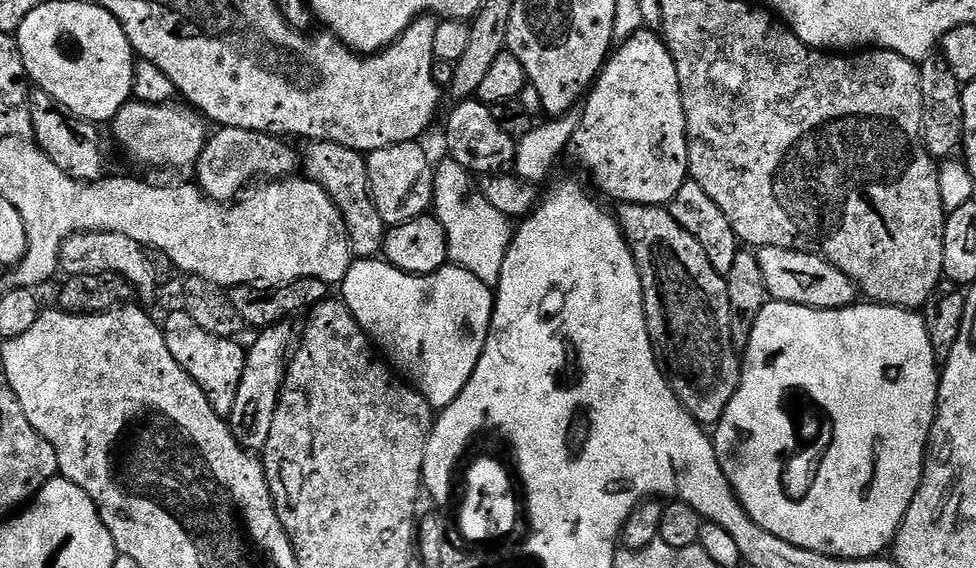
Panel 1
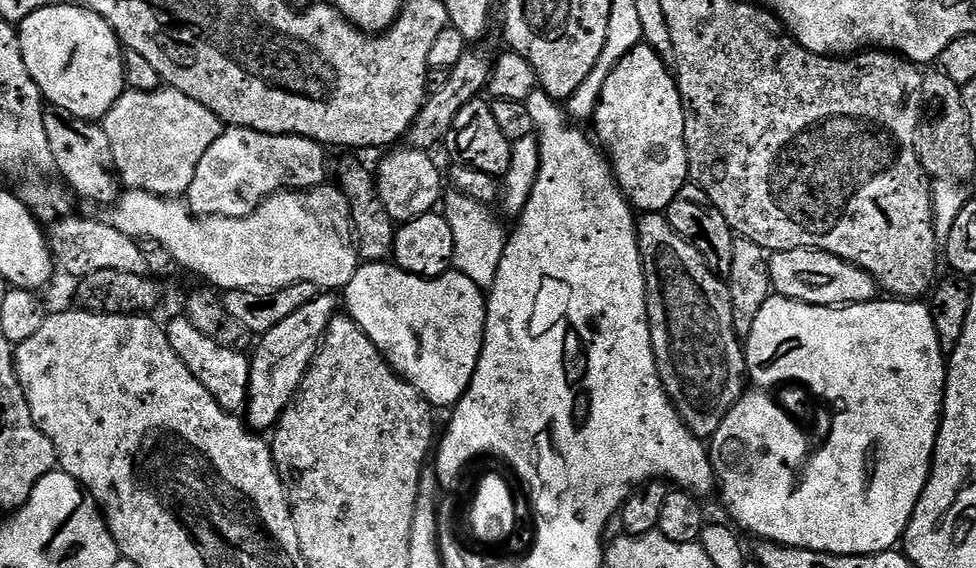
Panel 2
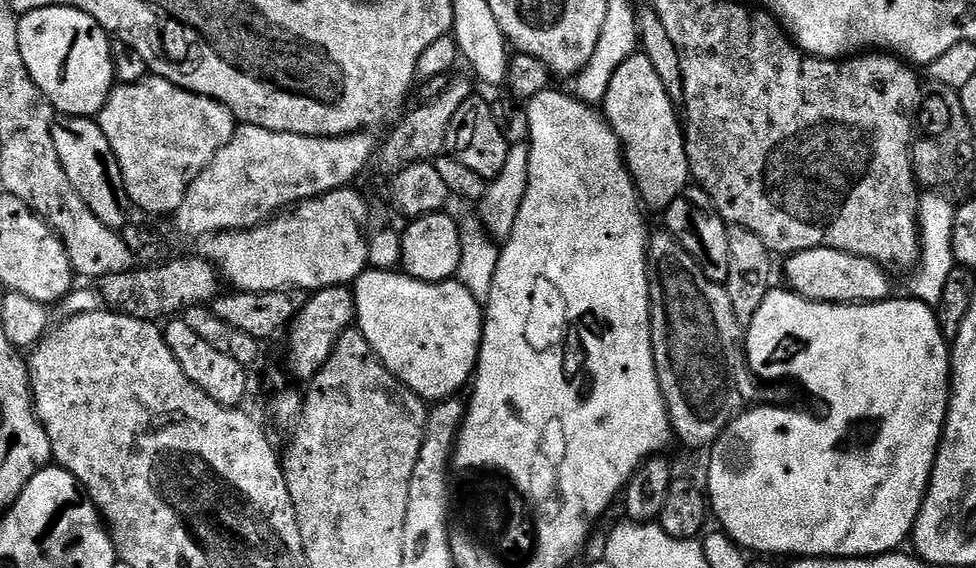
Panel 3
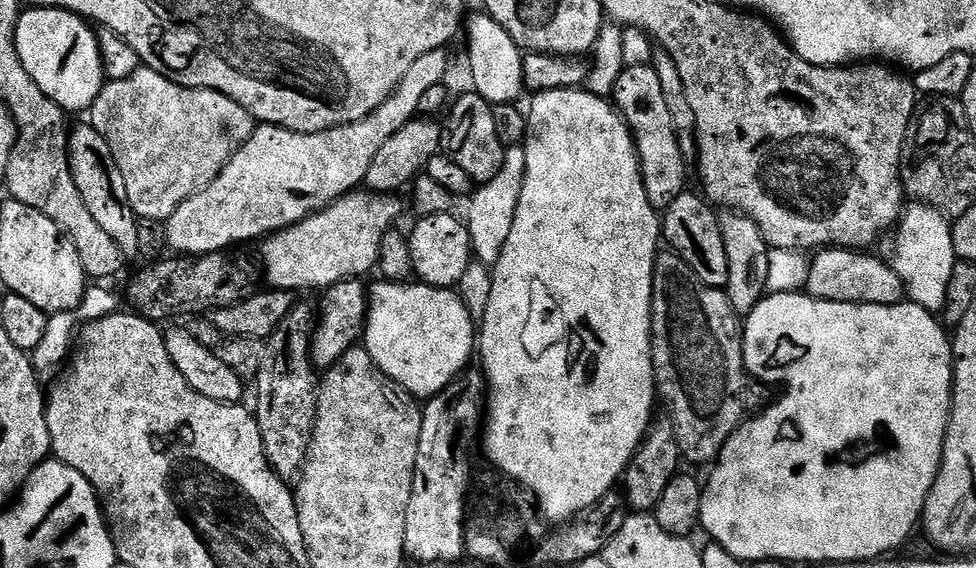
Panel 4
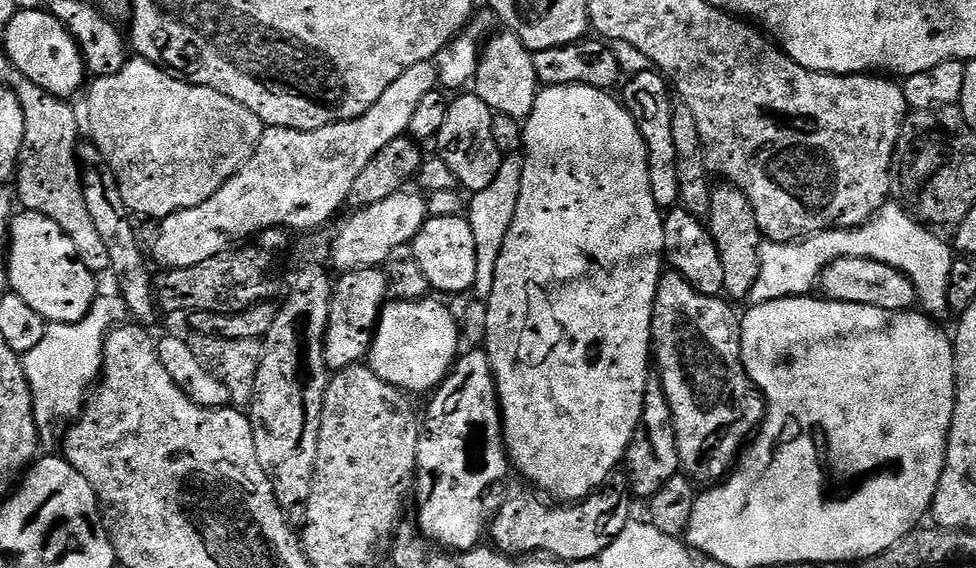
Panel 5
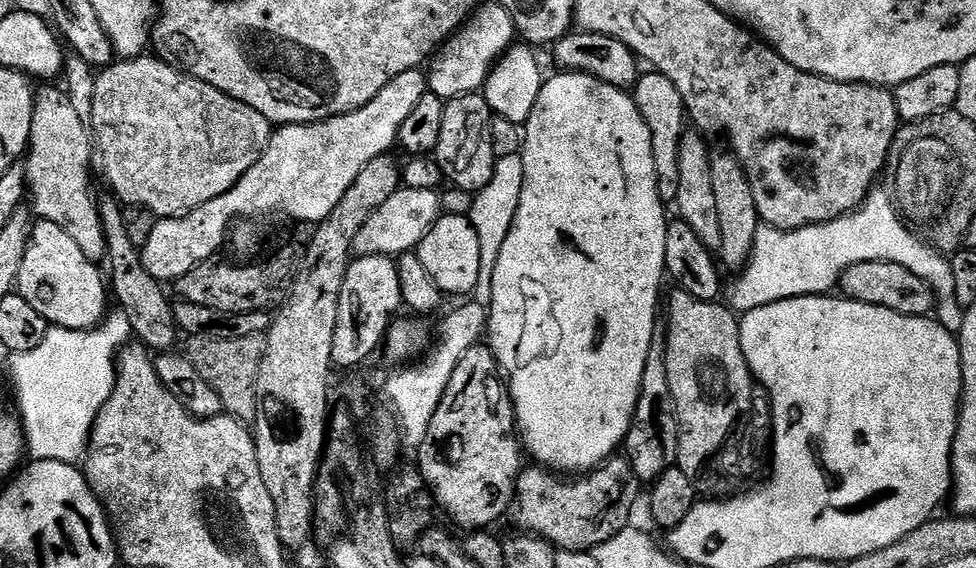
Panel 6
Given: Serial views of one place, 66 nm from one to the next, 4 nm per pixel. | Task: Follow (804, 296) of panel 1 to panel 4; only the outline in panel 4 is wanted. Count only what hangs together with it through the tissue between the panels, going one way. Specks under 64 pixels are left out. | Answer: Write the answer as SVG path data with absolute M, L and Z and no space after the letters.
M826 248L815 253L808 265L807 295L815 300L829 300L843 304L877 304L890 306L905 299L904 282L879 256L868 256L867 251L850 248Z

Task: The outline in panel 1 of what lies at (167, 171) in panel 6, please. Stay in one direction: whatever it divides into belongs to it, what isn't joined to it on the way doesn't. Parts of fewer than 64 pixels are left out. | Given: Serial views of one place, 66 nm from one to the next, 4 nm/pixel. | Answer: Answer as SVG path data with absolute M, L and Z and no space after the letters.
M129 102L122 106L122 110L118 110L115 120L111 121L110 129L112 128L117 142L124 147L125 154L134 163L141 164L144 168L191 169L200 159L210 135L209 125L195 108L176 103Z

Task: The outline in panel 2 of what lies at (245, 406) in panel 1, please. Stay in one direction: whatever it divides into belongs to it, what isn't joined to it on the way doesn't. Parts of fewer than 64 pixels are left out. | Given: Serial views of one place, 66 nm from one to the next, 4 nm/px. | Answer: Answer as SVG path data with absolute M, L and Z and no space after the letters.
M317 294L314 302L306 302L302 310L290 314L283 322L278 322L274 330L259 337L256 353L250 356L250 386L248 387L248 403L242 416L249 429L256 434L268 434L275 429L280 415L288 409L292 399L296 397L300 383L312 365L312 359L320 351L324 333L332 317L337 315L338 300L332 294Z

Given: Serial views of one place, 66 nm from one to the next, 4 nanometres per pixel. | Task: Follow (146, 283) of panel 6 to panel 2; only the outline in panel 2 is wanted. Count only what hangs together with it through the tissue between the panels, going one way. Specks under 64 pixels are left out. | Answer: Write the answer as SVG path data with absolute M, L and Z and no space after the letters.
M45 107L44 125L51 163L56 163L60 176L80 196L96 204L111 206L120 199L122 185L114 166L114 154L110 154L110 138L103 127L91 120L72 116L60 108Z

